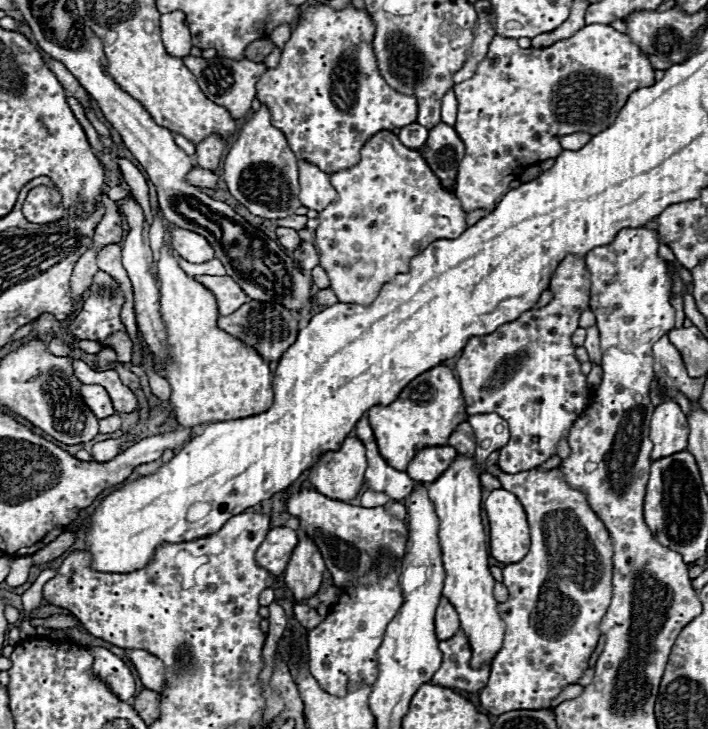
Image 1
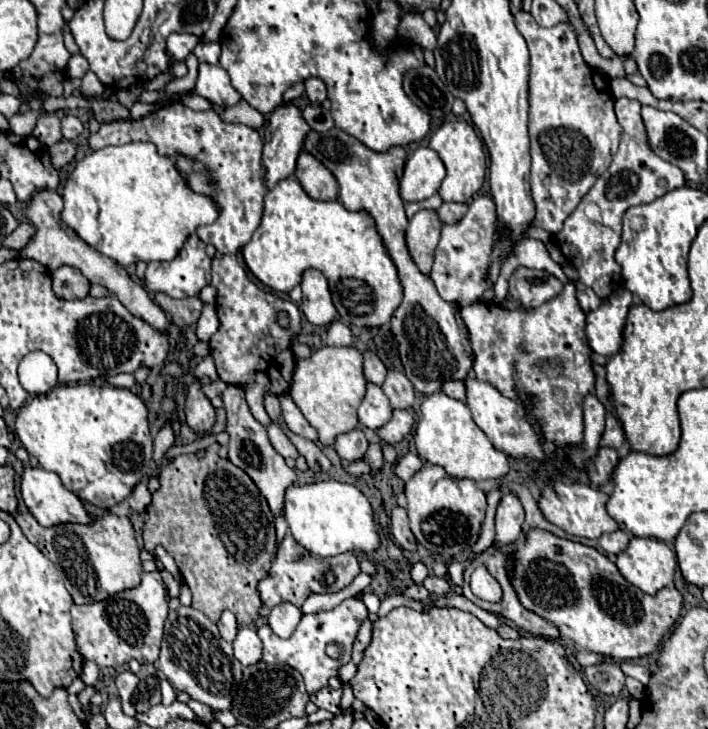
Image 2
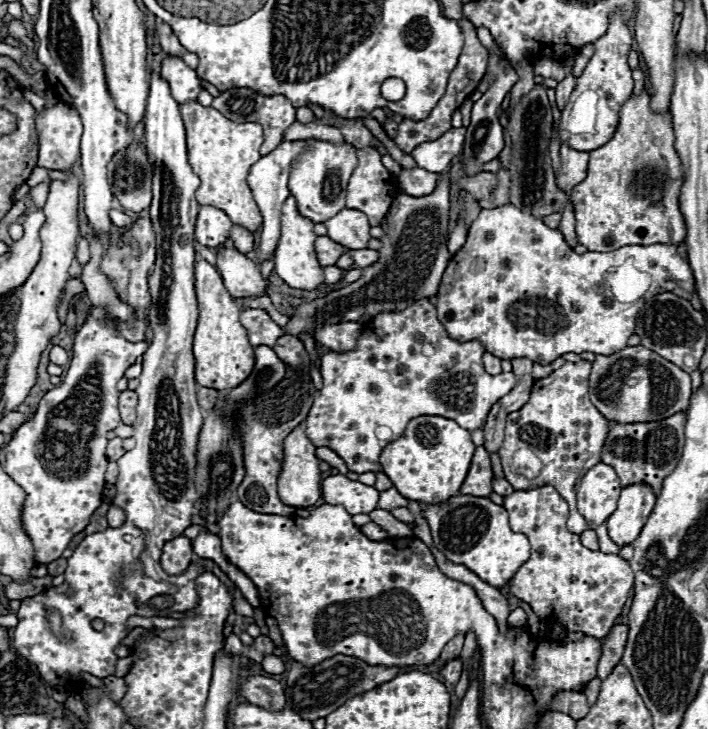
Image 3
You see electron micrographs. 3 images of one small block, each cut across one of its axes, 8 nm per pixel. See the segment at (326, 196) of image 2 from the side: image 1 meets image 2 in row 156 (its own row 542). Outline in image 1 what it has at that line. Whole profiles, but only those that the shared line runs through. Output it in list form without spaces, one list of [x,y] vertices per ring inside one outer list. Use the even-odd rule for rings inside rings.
[[[300,532],[298,536],[300,540],[284,570],[284,582],[296,600],[304,600],[318,592],[326,566],[312,538],[308,538],[304,532]]]

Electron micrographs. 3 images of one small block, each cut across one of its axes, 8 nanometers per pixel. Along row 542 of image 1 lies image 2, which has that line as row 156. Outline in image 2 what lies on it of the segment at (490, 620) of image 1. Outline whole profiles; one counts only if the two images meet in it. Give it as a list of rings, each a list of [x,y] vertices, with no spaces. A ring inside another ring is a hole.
[[[466,120],[446,122],[442,124],[430,138],[430,148],[438,152],[446,166],[446,178],[440,184],[440,196],[444,202],[468,202],[472,194],[482,188],[486,174],[486,154],[482,148],[482,140],[476,136],[474,128]]]

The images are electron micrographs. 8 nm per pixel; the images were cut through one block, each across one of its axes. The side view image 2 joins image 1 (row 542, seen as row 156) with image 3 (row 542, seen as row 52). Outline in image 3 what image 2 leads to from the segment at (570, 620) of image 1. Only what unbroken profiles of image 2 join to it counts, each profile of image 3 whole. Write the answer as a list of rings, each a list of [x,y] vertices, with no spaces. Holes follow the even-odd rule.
[[[554,486],[516,490],[504,496],[504,508],[510,514],[512,530],[526,534],[532,544],[530,560],[510,580],[510,592],[530,604],[542,622],[562,622],[568,632],[604,638],[634,588],[630,564],[618,554],[594,552],[580,544],[580,536],[566,528],[568,504]]]

